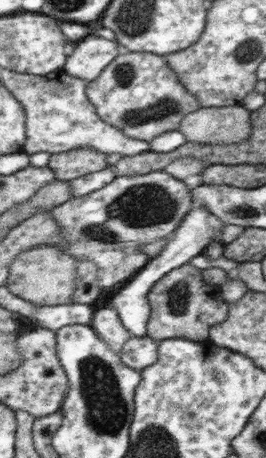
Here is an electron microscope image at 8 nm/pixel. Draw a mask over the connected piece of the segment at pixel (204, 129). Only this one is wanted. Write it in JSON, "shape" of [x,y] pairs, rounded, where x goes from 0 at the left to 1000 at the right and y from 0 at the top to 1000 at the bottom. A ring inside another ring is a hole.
{"shape":[[[914,229],[756,234],[684,264],[669,284],[703,310],[752,314],[891,314],[936,306],[940,242]]]}

